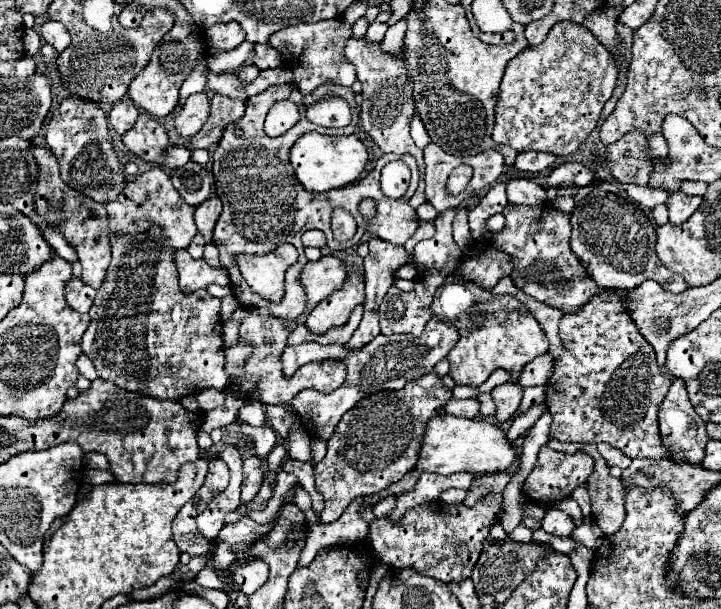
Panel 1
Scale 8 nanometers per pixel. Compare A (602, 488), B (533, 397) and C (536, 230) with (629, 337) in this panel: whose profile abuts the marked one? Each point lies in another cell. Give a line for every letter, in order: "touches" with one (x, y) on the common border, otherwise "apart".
A: touches (573, 441)
B: touches (545, 393)
C: touches (587, 303)

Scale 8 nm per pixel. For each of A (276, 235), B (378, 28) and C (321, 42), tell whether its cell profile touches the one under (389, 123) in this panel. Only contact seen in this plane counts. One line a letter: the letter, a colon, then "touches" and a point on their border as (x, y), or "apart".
A: touches (402, 154)
B: touches (370, 42)
C: touches (346, 58)

